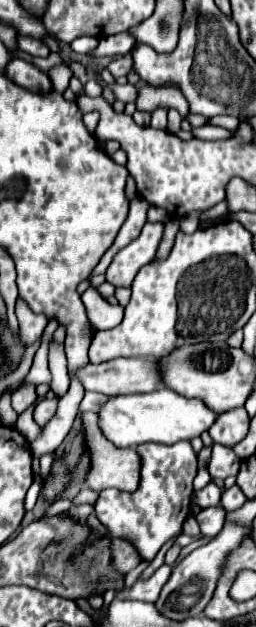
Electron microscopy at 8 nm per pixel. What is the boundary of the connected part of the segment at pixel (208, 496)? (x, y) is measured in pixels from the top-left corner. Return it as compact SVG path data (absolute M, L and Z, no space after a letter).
M208 483L204 489L200 489L200 491L194 493L194 503L200 505L202 509L206 509L206 507L218 505L220 503L220 495L222 495L220 489L214 483Z

